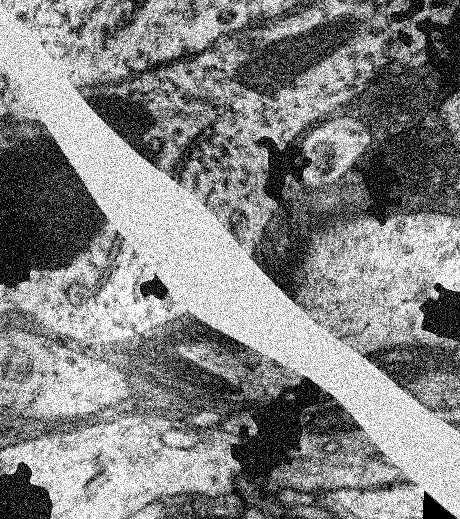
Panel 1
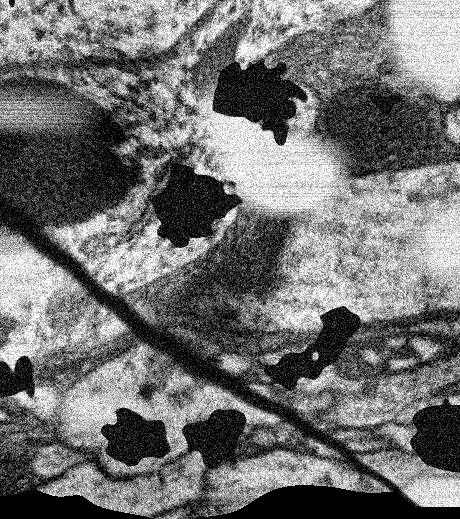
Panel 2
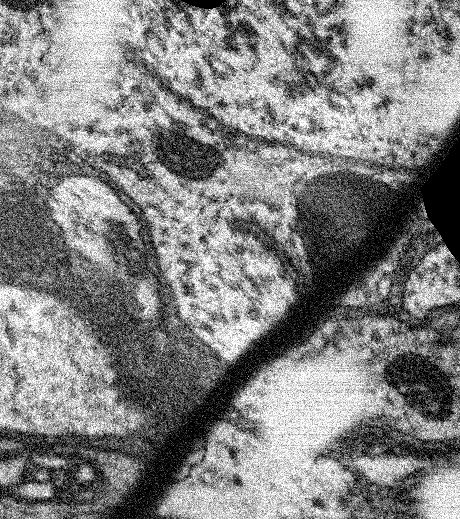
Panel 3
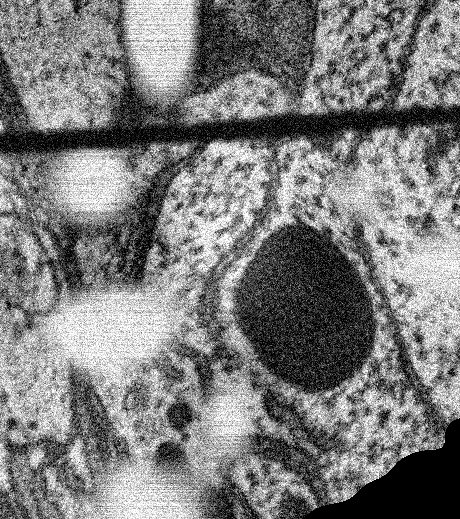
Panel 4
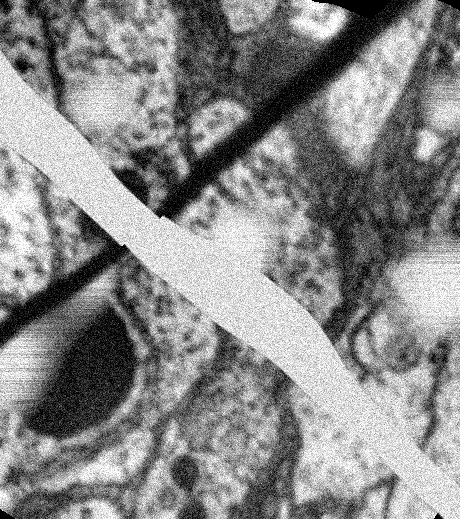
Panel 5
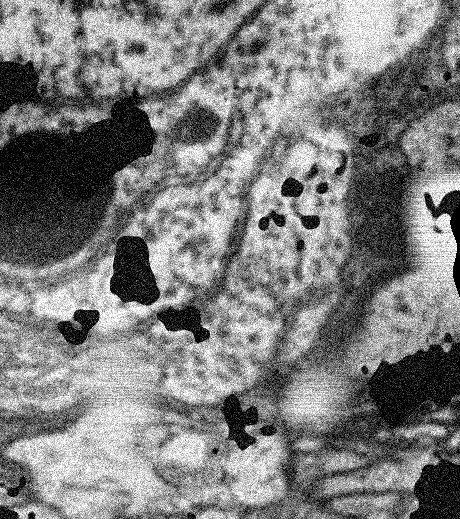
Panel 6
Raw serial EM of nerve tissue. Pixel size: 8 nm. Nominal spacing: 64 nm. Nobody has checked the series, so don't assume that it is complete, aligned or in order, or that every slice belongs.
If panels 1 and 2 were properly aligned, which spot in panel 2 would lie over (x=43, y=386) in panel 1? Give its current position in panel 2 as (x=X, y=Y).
(x=93, y=320)

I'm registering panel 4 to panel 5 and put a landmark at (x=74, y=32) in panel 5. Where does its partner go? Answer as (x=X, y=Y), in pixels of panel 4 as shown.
(x=392, y=35)

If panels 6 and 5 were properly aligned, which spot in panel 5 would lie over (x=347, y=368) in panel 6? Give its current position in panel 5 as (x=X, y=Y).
(x=364, y=129)

